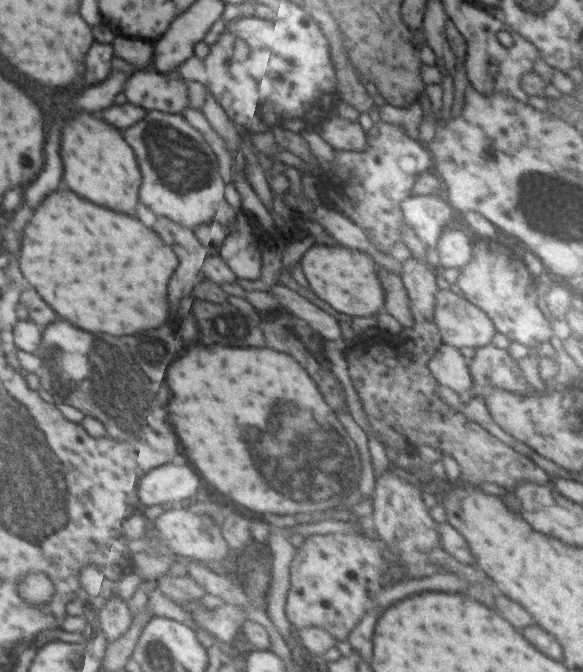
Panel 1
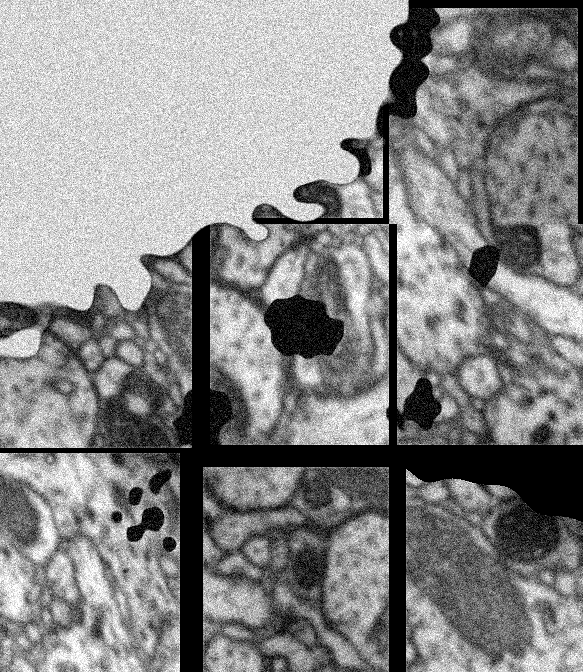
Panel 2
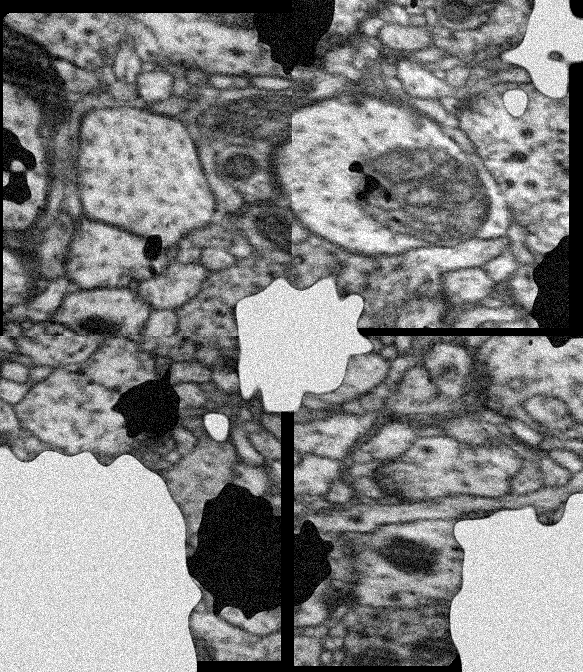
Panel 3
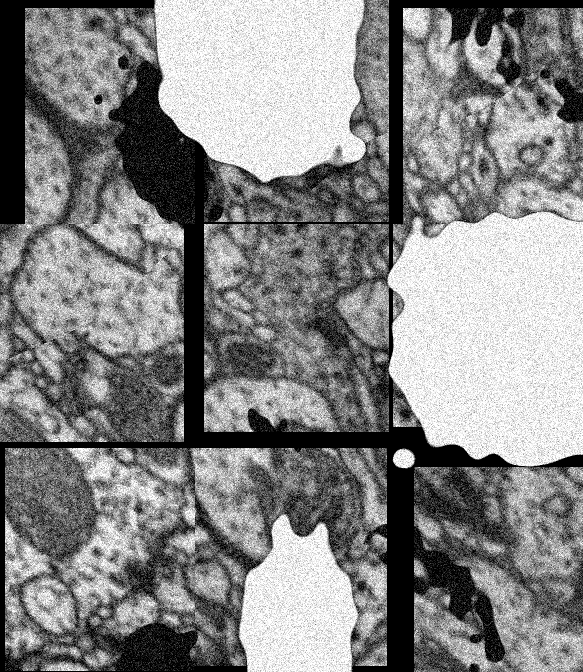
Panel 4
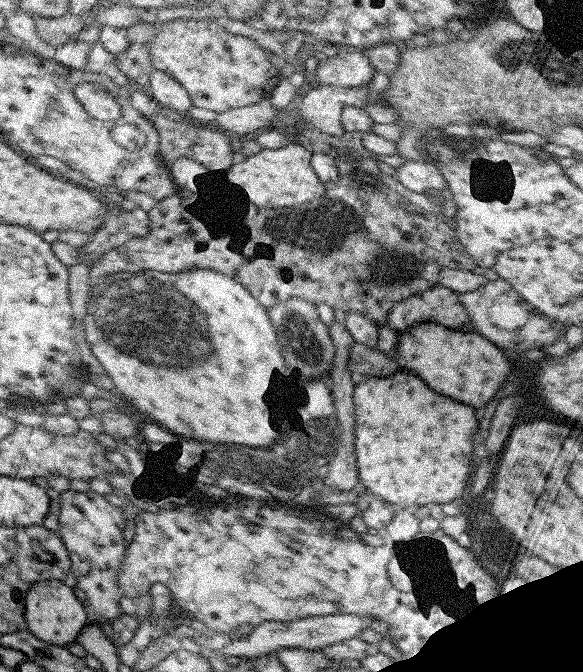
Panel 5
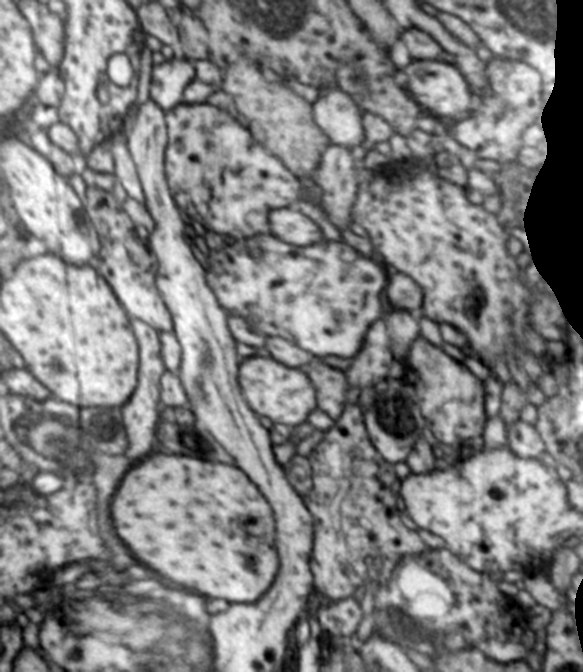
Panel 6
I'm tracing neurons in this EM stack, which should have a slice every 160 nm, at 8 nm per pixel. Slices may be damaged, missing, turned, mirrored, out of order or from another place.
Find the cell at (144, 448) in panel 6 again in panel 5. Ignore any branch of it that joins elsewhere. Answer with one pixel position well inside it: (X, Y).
(437, 303)

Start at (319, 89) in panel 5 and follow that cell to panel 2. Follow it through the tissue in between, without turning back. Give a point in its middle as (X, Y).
(119, 503)

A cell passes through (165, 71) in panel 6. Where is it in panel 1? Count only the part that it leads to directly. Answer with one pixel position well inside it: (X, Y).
(178, 44)

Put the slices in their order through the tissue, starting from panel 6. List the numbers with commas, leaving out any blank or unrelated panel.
6, 2, 1, 4, 3, 5

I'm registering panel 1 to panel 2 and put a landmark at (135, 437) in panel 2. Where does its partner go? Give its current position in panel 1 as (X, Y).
(109, 373)

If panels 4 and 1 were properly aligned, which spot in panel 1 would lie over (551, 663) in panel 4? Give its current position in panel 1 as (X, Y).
(521, 566)

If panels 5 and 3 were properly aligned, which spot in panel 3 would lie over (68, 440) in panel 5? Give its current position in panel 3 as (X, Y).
(449, 53)

